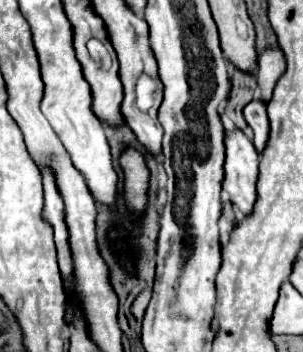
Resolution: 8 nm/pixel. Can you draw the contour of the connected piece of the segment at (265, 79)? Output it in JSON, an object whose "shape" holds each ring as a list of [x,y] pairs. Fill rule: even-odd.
{"shape":[[[273,48],[269,52],[263,52],[259,56],[259,68],[257,68],[257,84],[261,90],[261,102],[269,102],[273,88],[277,84],[277,80],[283,76],[283,72],[287,70],[285,66],[285,56],[279,48]]]}

